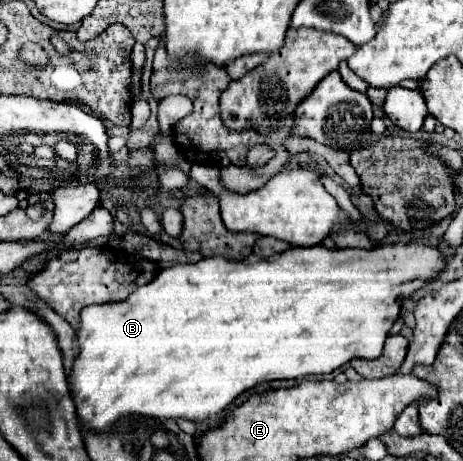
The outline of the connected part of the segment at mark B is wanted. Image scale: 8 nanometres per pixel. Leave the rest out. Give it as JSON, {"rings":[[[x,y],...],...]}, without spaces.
{"rings":[[[410,242],[410,244],[386,244],[372,250],[364,248],[340,248],[330,250],[322,244],[314,248],[290,248],[288,252],[274,254],[270,258],[248,254],[242,260],[230,260],[226,256],[212,256],[202,258],[198,264],[178,264],[172,268],[162,270],[154,282],[138,288],[130,294],[130,298],[122,304],[102,304],[102,306],[88,306],[80,312],[80,328],[76,334],[76,340],[80,344],[80,356],[74,360],[74,368],[70,374],[70,386],[72,386],[72,398],[78,410],[80,422],[88,430],[94,432],[108,432],[114,422],[120,416],[126,414],[144,414],[144,416],[156,416],[156,418],[188,418],[192,422],[206,420],[210,416],[218,416],[238,394],[244,390],[254,388],[260,382],[268,380],[294,380],[304,376],[318,376],[318,374],[330,374],[342,364],[350,362],[352,358],[364,358],[374,360],[382,354],[382,346],[386,336],[390,334],[390,328],[398,320],[400,306],[406,298],[410,298],[416,290],[420,290],[428,280],[436,280],[442,270],[446,268],[444,256],[438,248]]]}

